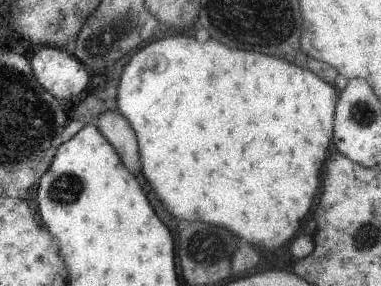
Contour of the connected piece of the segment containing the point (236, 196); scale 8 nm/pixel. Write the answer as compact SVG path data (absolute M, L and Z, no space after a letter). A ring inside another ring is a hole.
M185 33L175 36L166 36L162 40L151 42L144 48L136 50L134 55L123 67L120 82L116 94L116 111L120 113L132 127L136 135L138 152L140 157L141 173L148 182L156 196L170 216L180 220L200 220L212 226L222 226L236 234L236 238L246 240L252 246L260 246L266 250L274 250L290 240L290 236L296 234L300 220L312 210L316 194L319 192L320 166L324 158L331 152L331 140L333 135L333 114L335 111L338 90L331 84L322 82L312 72L302 70L298 66L292 66L288 62L254 54L254 52L240 52L230 50L218 42L200 42Z

